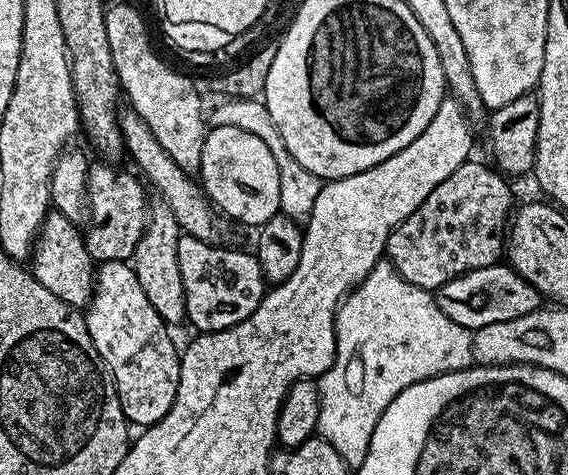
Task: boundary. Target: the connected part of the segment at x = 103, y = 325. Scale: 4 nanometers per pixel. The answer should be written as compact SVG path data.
M112 260L95 272L93 299L84 309L85 325L95 350L113 375L121 409L130 425L148 426L159 422L171 410L179 390L179 348L173 345L170 325L151 306L132 263Z

